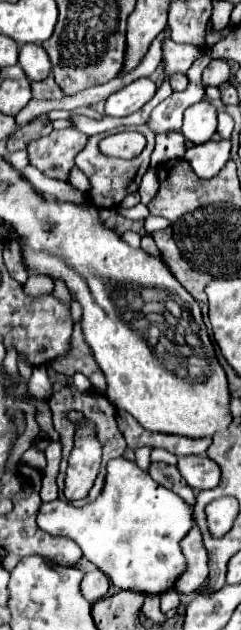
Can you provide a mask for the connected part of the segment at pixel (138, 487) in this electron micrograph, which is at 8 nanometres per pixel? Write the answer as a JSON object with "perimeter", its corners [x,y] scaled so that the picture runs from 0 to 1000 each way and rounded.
{"perimeter":[[[515,727],[448,733],[448,756],[432,771],[440,775],[423,784],[349,806],[307,806],[266,794],[174,800],[158,813],[158,835],[216,851],[299,854],[332,867],[349,886],[398,895],[407,905],[423,905],[490,937],[598,943],[689,940],[722,930],[739,914],[772,908],[772,886],[755,879],[747,860],[797,838],[797,803],[780,803],[780,797],[763,797],[739,784],[647,768],[614,749],[564,740],[564,733],[531,733]]]}

